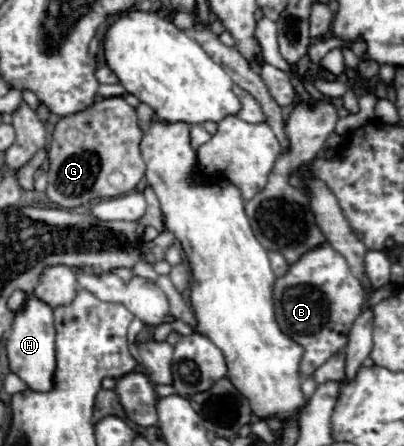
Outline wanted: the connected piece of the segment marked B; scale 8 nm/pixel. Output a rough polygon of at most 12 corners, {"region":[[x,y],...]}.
{"region":[[328,242],[274,282],[304,378],[342,350],[366,292]]}

